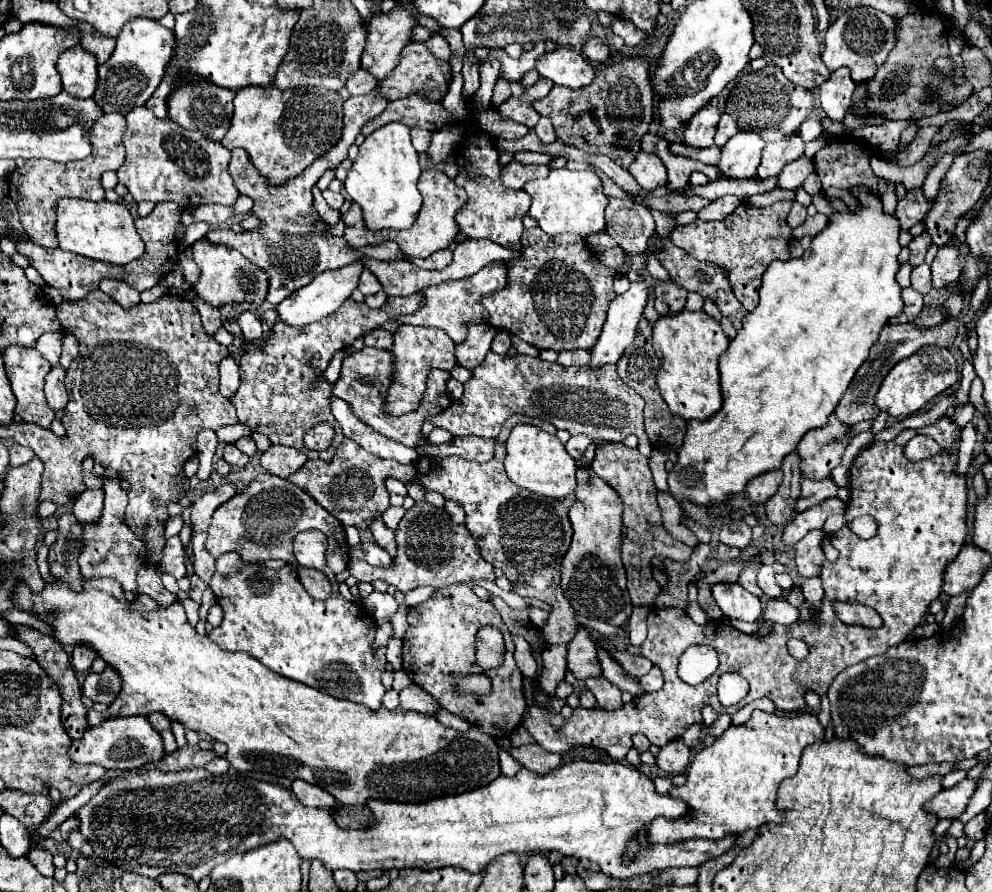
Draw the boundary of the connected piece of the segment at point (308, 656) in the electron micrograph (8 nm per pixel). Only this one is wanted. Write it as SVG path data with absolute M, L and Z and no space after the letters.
M300 532L294 538L294 552L300 552L298 564L304 568L320 570L332 582L332 594L326 600L314 600L298 580L298 574L292 566L284 566L280 570L270 570L264 566L244 566L236 552L226 552L216 558L216 570L210 580L212 590L216 592L216 600L224 610L224 622L220 628L212 630L208 638L216 642L226 652L248 652L264 666L274 670L280 676L292 678L306 686L314 686L316 690L330 694L334 698L350 700L368 706L370 710L378 710L382 706L382 696L386 688L382 686L382 674L386 666L386 650L372 650L376 620L362 608L360 604L348 602L338 592L338 582L335 575L326 565L326 538L320 532Z

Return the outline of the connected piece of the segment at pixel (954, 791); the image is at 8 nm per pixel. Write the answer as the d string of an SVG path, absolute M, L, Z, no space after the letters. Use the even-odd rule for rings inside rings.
M962 780L954 788L938 792L932 800L924 804L924 810L934 814L938 820L944 820L944 818L954 820L966 810L966 804L974 794L974 790L976 790L976 780Z

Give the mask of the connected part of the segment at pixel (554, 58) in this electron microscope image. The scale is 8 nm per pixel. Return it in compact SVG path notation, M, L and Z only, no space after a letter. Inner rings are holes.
M558 48L550 54L544 54L538 60L536 70L554 84L568 88L584 88L594 80L594 68L574 48Z

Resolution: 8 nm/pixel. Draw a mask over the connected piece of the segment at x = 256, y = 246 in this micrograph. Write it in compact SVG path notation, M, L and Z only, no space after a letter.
M372 90L364 96L348 98L344 102L342 140L330 152L326 152L314 164L310 164L310 168L306 168L306 172L302 172L302 176L296 176L294 180L288 180L286 184L280 184L280 186L272 186L272 184L268 184L268 180L264 176L260 176L260 172L254 168L246 150L242 150L242 148L232 150L230 174L232 174L234 184L240 190L240 194L254 200L252 214L260 220L260 228L250 230L250 232L240 232L240 234L232 232L232 230L212 230L206 234L206 238L212 242L220 242L220 244L228 244L228 246L236 248L254 266L258 266L258 262L260 262L260 266L266 270L268 280L270 280L268 294L266 294L266 300L270 304L278 306L286 296L290 296L304 284L310 284L310 280L314 276L318 276L320 272L342 268L350 262L356 262L362 256L370 256L376 260L398 260L398 258L404 260L404 256L398 252L400 248L394 242L382 242L380 246L364 246L364 248L356 250L342 236L326 236L328 226L318 216L318 212L314 210L314 204L312 204L312 186L318 182L318 178L328 168L336 168L342 160L346 160L348 148L354 144L360 128L368 120L378 116L386 108L386 104L388 104L388 100L382 98L378 90Z

